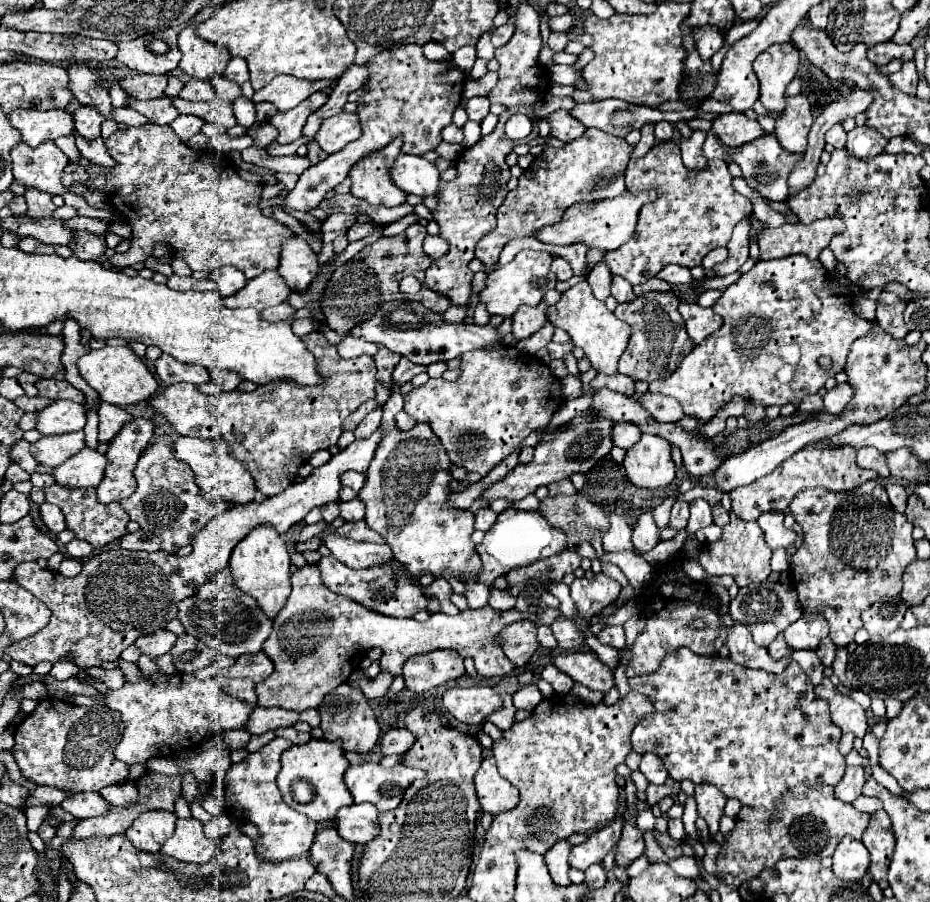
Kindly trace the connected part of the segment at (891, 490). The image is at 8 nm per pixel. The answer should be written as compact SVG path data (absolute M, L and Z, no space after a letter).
M886 484L886 492L888 492L888 496L890 496L890 502L892 502L894 510L896 510L896 512L904 512L904 508L906 508L906 498L908 498L906 488L900 486L900 484Z

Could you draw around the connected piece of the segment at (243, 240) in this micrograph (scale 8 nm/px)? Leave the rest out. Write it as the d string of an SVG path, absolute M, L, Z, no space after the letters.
M156 124L128 126L126 130L116 130L108 138L106 148L108 154L118 162L114 168L100 168L82 158L80 164L68 164L64 168L64 186L70 188L72 182L80 182L84 186L108 192L112 206L132 226L134 236L130 250L108 258L114 266L122 268L132 266L136 262L144 262L144 258L152 254L156 242L166 242L174 248L176 254L188 260L188 266L192 270L212 272L220 266L232 264L240 268L246 274L246 278L254 278L262 270L278 268L282 242L294 238L294 232L286 224L266 218L260 212L258 202L262 186L240 178L238 172L234 170L234 164L230 164L230 160L226 158L218 158L216 150L212 148L192 150L176 136L176 132L172 132L170 126L156 126Z

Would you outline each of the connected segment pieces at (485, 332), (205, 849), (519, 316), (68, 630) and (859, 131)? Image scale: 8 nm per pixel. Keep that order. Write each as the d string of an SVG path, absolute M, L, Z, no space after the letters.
M392 300L384 304L372 318L358 322L350 332L350 336L364 338L368 342L378 342L388 350L410 358L416 364L432 364L440 360L452 360L460 354L476 348L486 348L494 342L500 342L502 336L498 328L492 324L464 324L464 322L446 322L442 314L428 310L424 304L416 300Z
M184 818L176 820L176 832L172 838L168 838L162 846L162 854L168 854L172 858L184 860L184 862L196 862L204 864L210 862L220 848L220 842L208 840L204 836L204 824L196 818Z
M544 300L538 306L518 308L516 314L512 316L512 334L514 334L514 338L522 340L522 338L528 338L534 332L538 332L548 322L546 310L548 310L548 304Z
M378 428L368 438L354 440L340 454L332 456L330 462L314 468L304 482L290 484L284 492L264 498L260 504L248 502L228 508L200 534L196 534L192 552L188 556L166 552L128 552L118 548L90 556L82 564L82 572L74 578L64 578L60 572L44 570L36 562L20 564L14 572L14 580L50 608L52 620L38 634L12 644L6 654L12 656L12 660L28 666L36 666L42 660L56 662L68 652L74 654L74 662L80 668L118 660L120 652L132 646L136 638L166 628L168 620L174 620L178 614L178 602L196 594L198 586L208 582L210 574L226 568L234 546L254 526L270 522L280 534L284 534L292 524L304 520L312 508L334 502L340 492L340 476L346 470L366 472L382 436L384 430Z
M856 126L854 130L848 132L846 150L854 158L872 158L872 156L878 156L880 152L884 152L886 144L888 144L888 140L884 136L880 136L880 132L876 132L876 128Z

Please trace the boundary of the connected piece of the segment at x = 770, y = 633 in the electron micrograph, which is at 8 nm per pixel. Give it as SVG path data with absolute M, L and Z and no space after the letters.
M762 580L740 588L738 596L730 602L730 616L734 622L748 626L758 646L768 646L780 632L784 632L792 622L796 622L802 616L802 608L792 586Z

